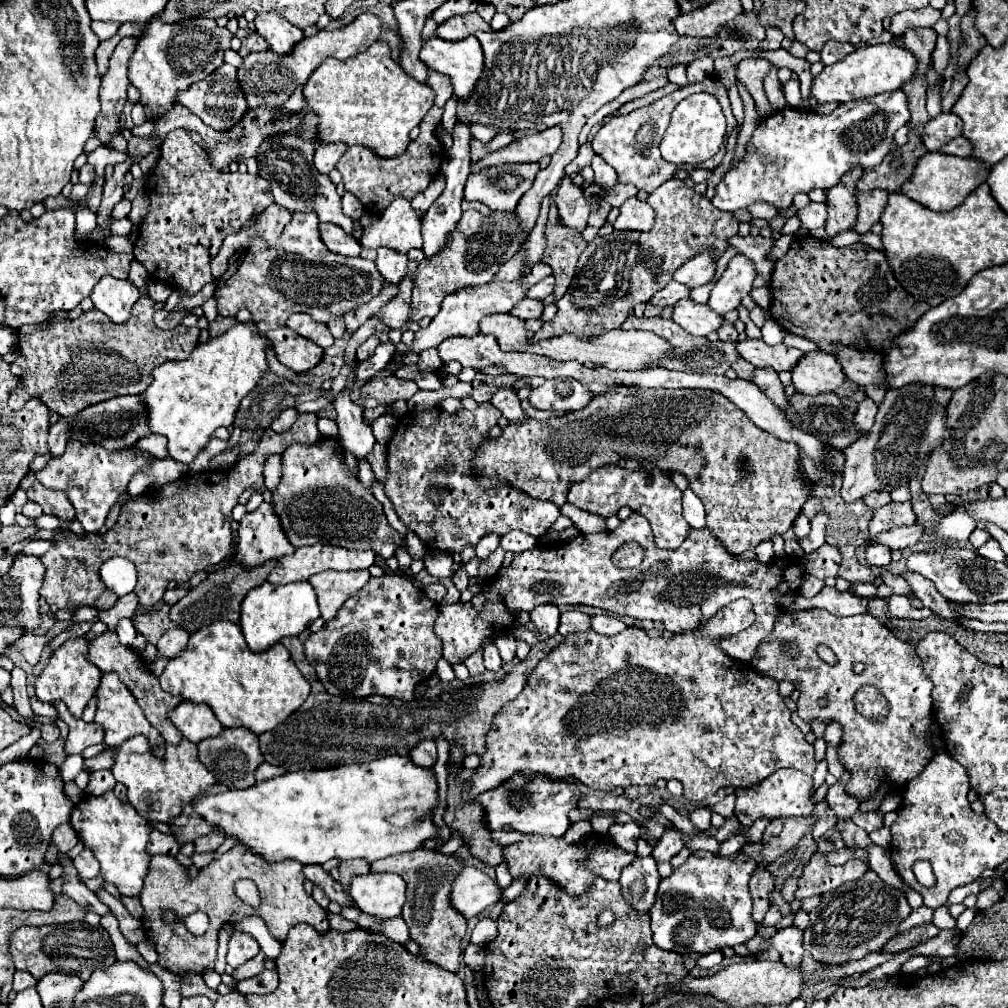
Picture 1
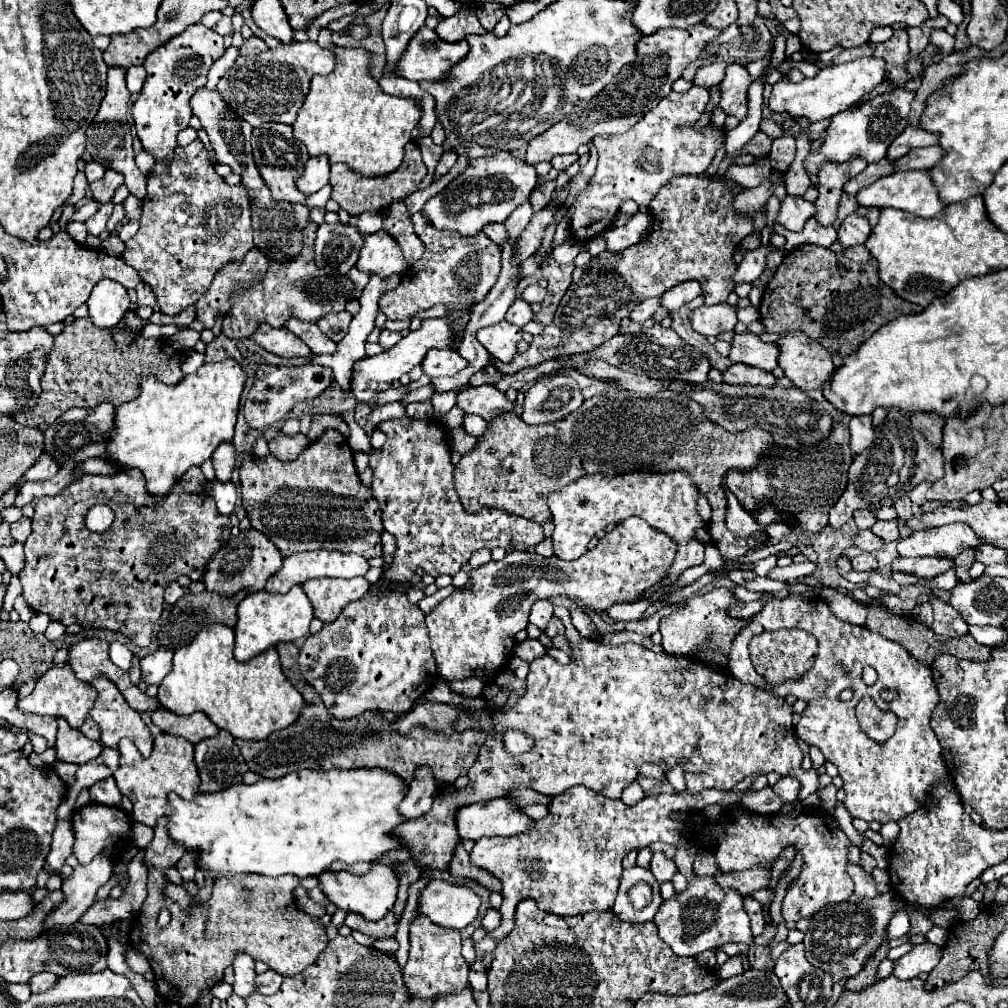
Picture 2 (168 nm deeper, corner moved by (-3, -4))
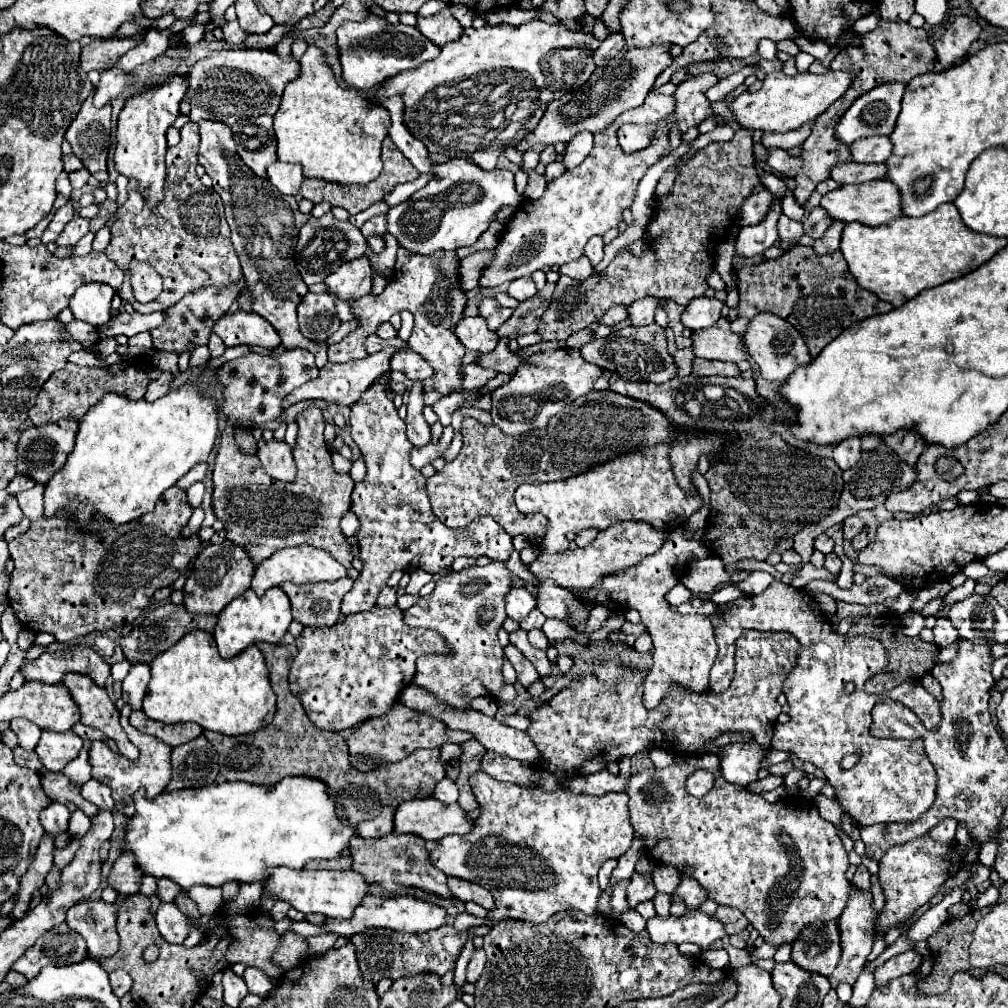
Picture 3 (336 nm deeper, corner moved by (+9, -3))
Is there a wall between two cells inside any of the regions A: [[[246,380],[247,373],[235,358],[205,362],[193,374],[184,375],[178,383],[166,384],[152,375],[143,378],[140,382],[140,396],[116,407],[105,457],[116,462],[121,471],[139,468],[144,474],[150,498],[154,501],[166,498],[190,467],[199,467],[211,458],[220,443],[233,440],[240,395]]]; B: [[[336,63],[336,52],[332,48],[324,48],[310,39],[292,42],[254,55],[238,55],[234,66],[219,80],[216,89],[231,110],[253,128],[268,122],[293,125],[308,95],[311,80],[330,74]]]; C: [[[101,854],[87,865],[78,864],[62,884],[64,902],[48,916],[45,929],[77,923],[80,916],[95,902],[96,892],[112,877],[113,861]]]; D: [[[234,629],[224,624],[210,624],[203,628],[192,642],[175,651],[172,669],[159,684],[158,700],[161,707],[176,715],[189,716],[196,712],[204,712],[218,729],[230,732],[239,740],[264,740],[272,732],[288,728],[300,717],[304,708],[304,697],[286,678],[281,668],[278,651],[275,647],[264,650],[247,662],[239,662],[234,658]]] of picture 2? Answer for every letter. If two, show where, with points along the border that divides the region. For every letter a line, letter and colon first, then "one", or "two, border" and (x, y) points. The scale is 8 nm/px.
A: one
B: one
C: one
D: one

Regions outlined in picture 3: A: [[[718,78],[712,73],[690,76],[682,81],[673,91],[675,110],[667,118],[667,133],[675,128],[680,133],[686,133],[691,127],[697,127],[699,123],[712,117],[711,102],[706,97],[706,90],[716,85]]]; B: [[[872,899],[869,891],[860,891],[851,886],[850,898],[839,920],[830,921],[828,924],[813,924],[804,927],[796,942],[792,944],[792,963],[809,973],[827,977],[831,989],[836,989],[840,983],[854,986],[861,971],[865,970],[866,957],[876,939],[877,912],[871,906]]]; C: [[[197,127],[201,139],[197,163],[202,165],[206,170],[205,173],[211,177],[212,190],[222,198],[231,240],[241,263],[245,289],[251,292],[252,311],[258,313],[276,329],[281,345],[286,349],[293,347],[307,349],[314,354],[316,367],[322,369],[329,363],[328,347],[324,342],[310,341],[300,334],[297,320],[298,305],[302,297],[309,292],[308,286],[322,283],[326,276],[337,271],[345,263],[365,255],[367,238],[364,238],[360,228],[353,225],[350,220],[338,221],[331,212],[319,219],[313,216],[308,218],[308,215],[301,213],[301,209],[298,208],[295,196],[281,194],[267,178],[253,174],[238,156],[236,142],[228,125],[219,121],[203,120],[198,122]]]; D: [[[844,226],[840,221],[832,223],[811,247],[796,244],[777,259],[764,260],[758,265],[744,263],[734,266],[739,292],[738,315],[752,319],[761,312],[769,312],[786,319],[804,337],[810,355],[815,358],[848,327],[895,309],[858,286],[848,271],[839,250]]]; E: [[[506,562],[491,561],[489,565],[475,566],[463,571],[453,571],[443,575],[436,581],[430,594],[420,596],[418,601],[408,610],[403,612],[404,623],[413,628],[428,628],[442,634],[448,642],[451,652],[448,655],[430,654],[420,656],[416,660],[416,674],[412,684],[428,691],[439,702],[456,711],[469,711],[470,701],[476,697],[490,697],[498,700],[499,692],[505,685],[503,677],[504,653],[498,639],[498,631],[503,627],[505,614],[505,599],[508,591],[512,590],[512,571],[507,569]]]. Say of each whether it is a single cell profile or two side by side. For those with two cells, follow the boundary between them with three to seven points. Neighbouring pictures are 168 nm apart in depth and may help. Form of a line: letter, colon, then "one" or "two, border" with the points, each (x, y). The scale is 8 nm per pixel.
A: one
B: two, border (839, 920), (839, 960), (827, 978)
C: two, border (309, 218), (297, 232), (294, 247), (295, 267), (299, 277), (307, 286)
D: two, border (811, 246), (817, 254), (838, 250)
E: one

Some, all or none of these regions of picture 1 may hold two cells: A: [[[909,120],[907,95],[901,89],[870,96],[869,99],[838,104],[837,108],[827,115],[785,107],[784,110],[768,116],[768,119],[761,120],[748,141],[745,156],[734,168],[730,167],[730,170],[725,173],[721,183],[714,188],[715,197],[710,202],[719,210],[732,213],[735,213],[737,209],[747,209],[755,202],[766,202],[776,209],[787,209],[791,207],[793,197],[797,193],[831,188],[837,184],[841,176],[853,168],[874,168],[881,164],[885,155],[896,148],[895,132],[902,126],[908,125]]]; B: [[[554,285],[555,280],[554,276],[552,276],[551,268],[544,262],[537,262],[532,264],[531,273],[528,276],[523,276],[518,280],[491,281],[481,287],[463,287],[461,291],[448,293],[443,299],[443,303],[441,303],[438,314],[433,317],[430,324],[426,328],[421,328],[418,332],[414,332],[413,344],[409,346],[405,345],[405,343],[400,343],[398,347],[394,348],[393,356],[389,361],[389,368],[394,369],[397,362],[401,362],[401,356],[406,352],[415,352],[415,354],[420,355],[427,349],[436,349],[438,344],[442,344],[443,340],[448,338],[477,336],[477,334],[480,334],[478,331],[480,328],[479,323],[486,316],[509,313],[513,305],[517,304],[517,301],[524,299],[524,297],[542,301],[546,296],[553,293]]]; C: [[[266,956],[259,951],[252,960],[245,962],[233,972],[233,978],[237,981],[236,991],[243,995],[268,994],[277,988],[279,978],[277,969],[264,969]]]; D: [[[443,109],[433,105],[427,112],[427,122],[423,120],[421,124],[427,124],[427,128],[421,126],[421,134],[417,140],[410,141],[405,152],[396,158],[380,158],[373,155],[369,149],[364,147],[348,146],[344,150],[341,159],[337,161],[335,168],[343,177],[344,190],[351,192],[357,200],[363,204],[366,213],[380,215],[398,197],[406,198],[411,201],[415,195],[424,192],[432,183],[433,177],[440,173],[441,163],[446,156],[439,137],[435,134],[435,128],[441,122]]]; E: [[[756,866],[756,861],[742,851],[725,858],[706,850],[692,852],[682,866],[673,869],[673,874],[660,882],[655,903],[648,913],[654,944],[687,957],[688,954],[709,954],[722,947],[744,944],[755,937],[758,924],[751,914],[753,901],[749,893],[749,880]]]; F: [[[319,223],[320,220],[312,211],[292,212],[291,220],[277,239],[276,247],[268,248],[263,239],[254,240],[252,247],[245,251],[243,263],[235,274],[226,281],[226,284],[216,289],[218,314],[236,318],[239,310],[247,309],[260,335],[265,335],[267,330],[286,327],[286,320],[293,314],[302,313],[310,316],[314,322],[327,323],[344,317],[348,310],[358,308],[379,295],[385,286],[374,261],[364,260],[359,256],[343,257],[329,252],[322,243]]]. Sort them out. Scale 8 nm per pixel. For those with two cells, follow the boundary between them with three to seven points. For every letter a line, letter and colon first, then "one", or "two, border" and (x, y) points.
A: one
B: two, border (551, 275), (549, 274), (536, 281), (525, 292), (526, 296)
C: two, border (264, 969), (251, 977), (241, 978), (237, 981)
D: one
E: one
F: one

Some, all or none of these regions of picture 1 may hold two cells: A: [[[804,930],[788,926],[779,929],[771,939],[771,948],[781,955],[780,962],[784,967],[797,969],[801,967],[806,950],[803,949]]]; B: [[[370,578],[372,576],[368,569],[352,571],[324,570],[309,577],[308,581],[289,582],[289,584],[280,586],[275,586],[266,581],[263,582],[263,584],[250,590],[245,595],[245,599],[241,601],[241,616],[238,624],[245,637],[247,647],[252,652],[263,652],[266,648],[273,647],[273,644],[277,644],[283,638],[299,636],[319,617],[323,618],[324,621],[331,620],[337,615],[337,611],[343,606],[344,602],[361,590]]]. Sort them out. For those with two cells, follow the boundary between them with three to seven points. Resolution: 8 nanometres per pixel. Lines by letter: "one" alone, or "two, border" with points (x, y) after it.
A: one
B: two, border (308, 581), (316, 596), (320, 616)

